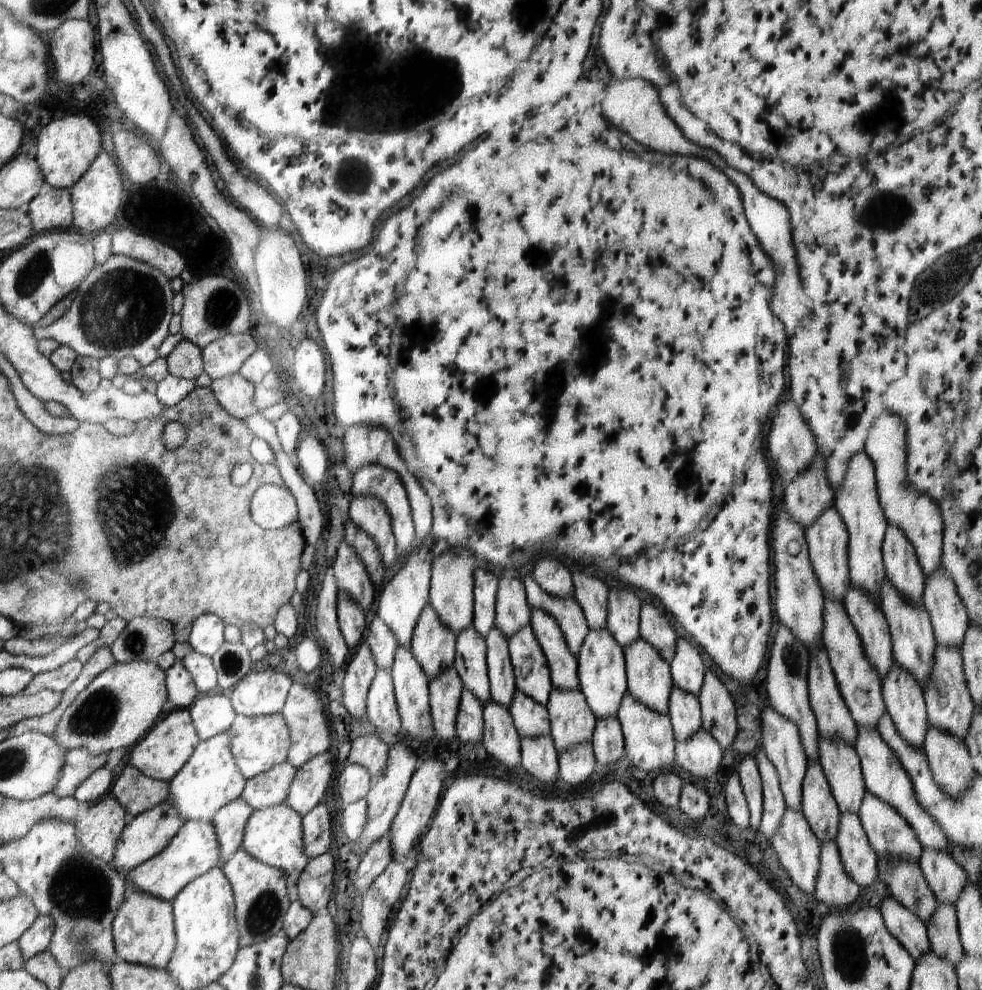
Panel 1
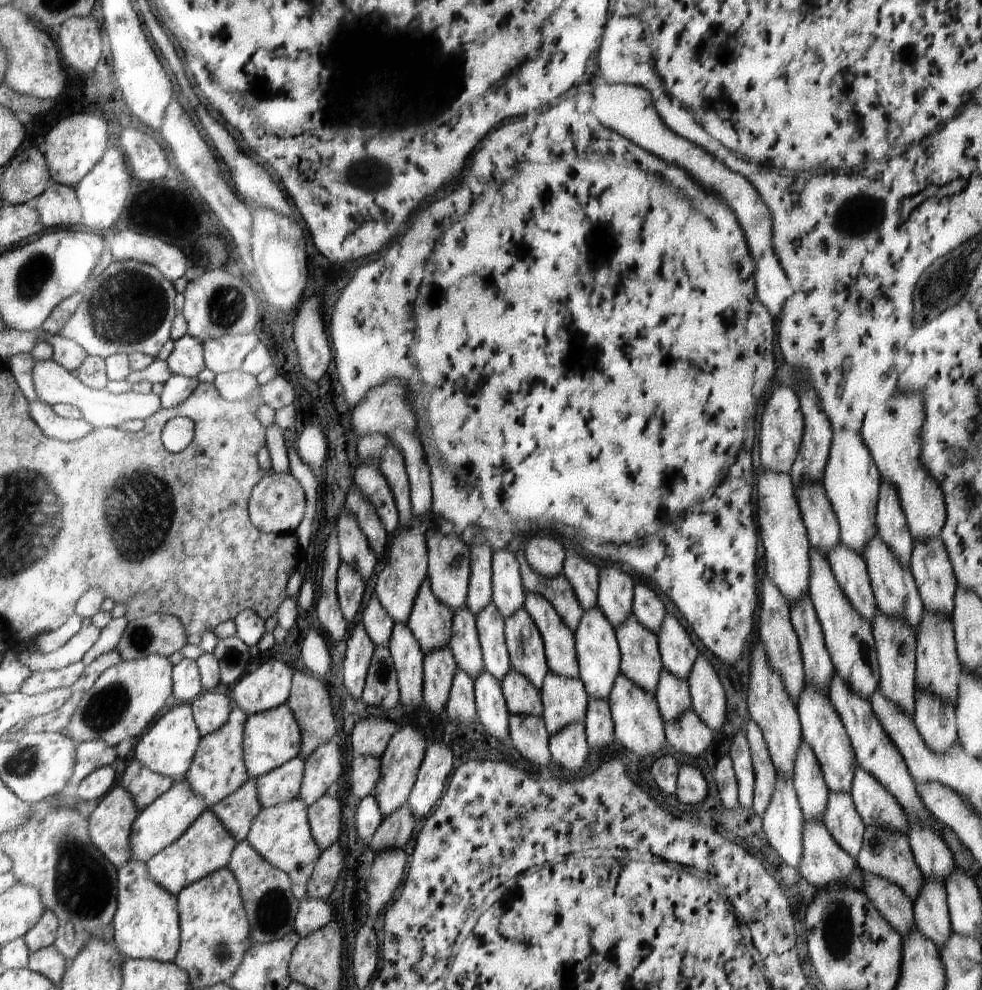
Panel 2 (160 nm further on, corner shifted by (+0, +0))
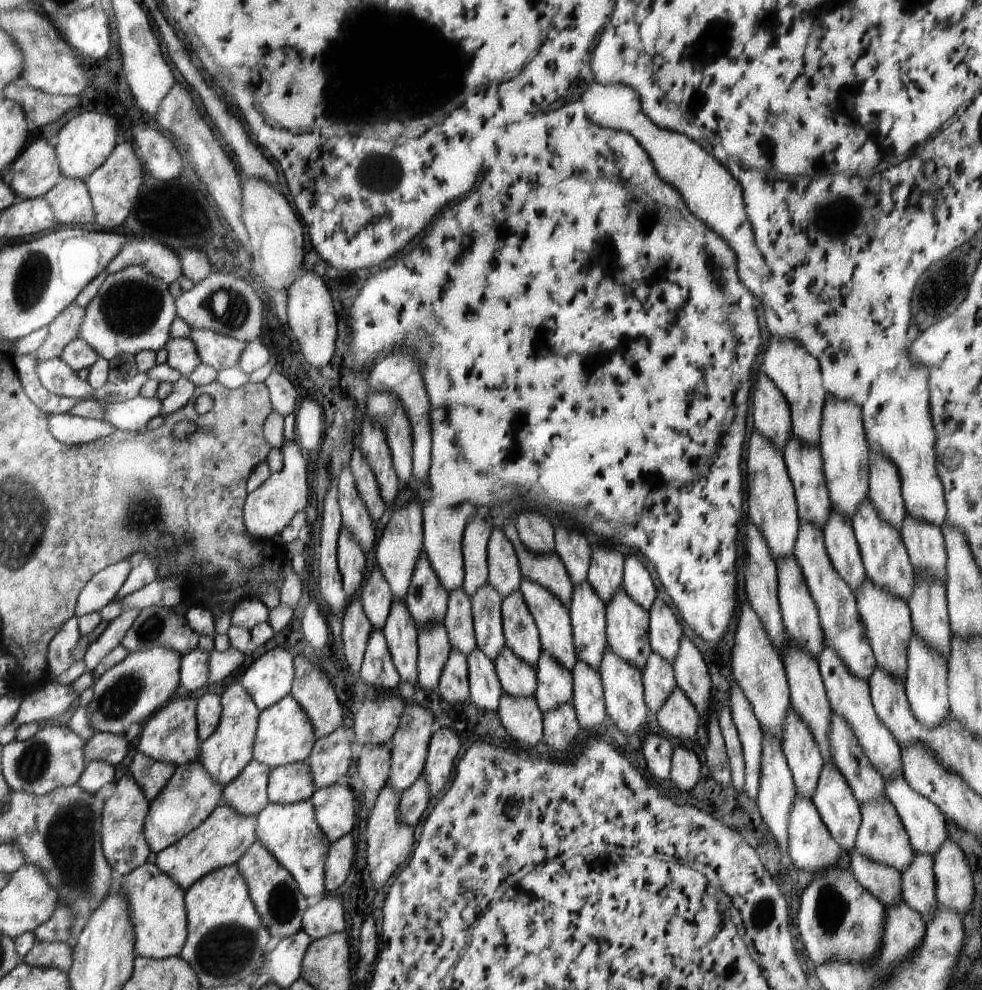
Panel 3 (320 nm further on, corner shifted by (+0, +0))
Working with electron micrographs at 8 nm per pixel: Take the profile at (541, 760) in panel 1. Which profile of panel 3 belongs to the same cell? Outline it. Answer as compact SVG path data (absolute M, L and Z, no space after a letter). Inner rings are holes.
M502 693L498 705L498 718L507 732L521 745L534 751L534 747L543 740L542 712L539 709L535 696L512 696Z

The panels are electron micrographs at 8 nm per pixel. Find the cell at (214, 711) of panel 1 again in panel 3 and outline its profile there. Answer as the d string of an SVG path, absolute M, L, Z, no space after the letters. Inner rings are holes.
M205 692L199 694L196 718L200 746L216 732L217 726L221 722L222 712L223 706L220 696Z

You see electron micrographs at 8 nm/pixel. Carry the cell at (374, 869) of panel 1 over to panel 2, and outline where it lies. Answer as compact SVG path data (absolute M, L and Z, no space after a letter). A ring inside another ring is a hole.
M406 803L398 808L398 810L385 816L376 832L368 840L370 864L373 861L374 852L404 847L404 844L408 842L412 832L414 832L416 819L411 808Z

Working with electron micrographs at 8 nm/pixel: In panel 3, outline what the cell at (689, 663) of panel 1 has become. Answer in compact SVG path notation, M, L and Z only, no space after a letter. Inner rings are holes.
M657 594L649 608L648 640L651 650L657 652L672 666L677 657L680 639L684 636L682 626L678 623L670 606Z

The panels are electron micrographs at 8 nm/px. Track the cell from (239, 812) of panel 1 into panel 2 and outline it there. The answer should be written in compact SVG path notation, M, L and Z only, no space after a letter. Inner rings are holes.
M249 777L249 780L232 796L211 806L214 814L217 814L217 817L225 825L225 829L238 842L247 840L249 830L261 808L257 782L254 777Z

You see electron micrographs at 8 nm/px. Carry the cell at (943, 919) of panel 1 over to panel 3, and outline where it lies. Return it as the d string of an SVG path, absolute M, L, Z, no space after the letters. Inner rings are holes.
M916 853L909 867L901 874L901 898L912 910L927 923L935 909L936 881L934 878L933 858L927 854Z

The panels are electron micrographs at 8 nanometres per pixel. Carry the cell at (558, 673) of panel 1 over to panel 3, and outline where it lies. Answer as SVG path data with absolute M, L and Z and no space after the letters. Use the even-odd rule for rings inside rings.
M523 578L518 589L526 601L532 618L535 620L541 650L548 653L555 661L558 661L560 665L571 672L577 661L577 654L572 638L569 610L559 601L559 598L556 598L547 588L540 586L537 582Z

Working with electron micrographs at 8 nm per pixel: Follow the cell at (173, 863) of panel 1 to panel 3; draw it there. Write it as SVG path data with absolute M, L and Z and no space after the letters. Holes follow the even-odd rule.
M219 804L200 826L188 833L180 841L161 850L152 859L156 865L165 871L184 889L190 889L202 877L206 877L213 870L230 865L236 865L246 852L252 848L257 837L257 815L243 815L231 806Z

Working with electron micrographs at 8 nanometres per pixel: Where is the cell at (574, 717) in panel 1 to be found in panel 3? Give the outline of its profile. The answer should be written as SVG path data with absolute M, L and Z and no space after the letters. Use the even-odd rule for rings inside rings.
M542 651L536 666L537 687L536 702L541 712L546 712L556 705L571 703L573 697L572 675L548 653Z

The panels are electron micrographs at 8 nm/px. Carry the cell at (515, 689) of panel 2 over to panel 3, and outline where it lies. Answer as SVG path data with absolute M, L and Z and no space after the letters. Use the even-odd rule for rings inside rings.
M510 647L501 648L501 653L498 653L493 663L504 693L512 696L530 696L535 693L535 668L517 657Z

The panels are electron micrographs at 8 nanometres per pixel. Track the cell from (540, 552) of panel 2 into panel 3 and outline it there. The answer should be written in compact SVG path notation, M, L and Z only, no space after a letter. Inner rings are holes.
M520 509L515 521L519 539L531 553L536 555L552 553L555 550L554 528L548 517L537 511Z

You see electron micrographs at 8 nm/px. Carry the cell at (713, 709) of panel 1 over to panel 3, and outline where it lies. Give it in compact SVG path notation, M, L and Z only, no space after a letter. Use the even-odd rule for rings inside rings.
M684 635L673 662L677 685L704 718L710 712L711 678L698 647Z

